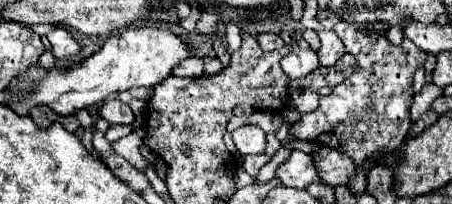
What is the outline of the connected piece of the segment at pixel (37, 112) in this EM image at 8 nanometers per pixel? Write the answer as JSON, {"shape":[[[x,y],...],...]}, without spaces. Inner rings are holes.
{"shape":[[[42,105],[42,107],[32,107],[30,109],[30,117],[40,125],[40,127],[48,127],[52,121],[56,121],[58,113],[50,111],[50,107]]]}

